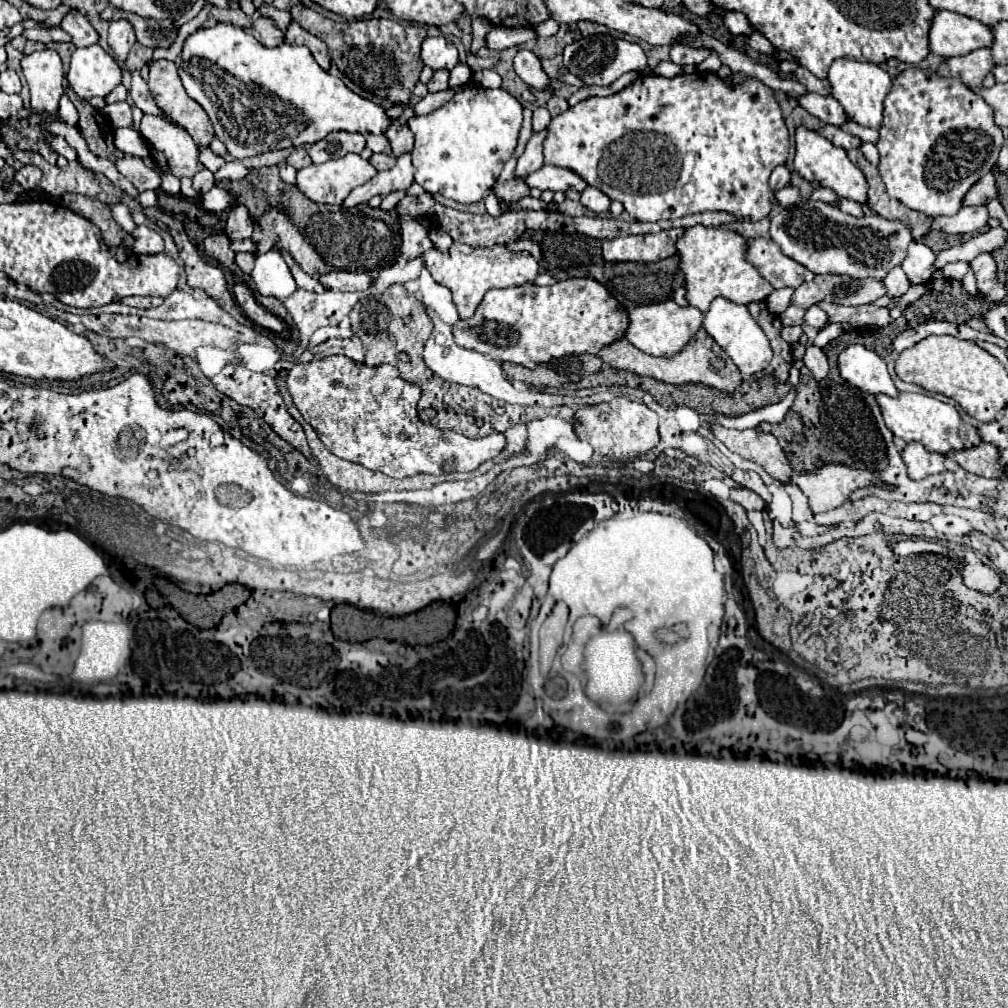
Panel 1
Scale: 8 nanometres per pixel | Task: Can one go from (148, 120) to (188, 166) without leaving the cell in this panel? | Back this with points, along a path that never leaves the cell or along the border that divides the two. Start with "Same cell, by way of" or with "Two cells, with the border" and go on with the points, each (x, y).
Same cell, by way of (177, 157)

